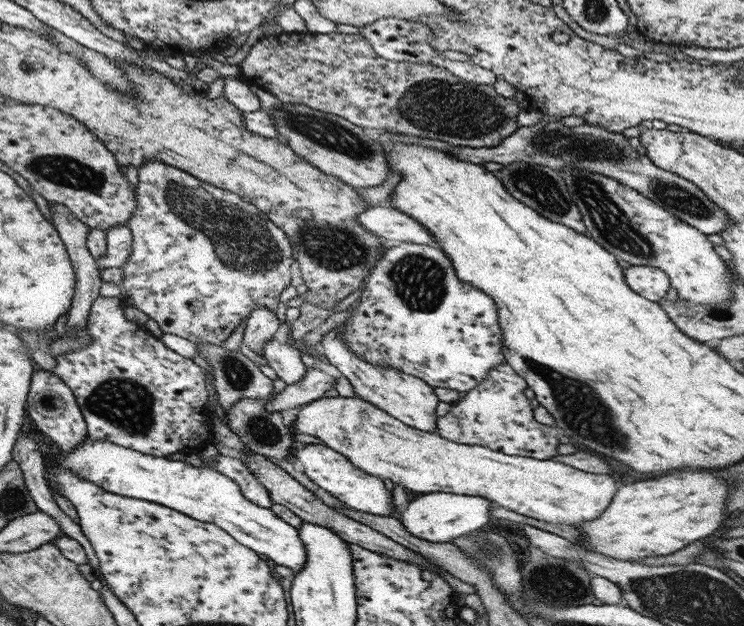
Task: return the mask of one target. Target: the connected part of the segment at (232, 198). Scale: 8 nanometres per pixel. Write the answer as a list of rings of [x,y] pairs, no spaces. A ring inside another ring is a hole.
[[[148,160],[146,164],[142,164],[138,170],[138,178],[139,181],[136,186],[136,202],[138,203],[136,203],[136,209],[134,209],[132,217],[128,219],[127,224],[133,234],[134,243],[132,243],[131,255],[128,257],[128,261],[121,268],[124,271],[121,297],[126,304],[138,308],[140,312],[144,312],[146,316],[156,320],[163,333],[182,337],[194,342],[196,345],[224,345],[232,332],[236,332],[236,328],[246,322],[248,316],[252,314],[252,310],[256,310],[256,308],[268,308],[272,312],[278,310],[282,290],[286,290],[292,284],[290,270],[292,270],[295,255],[290,238],[268,218],[268,215],[258,210],[253,204],[242,200],[242,197],[236,193],[218,188],[216,185],[203,180],[198,180],[198,178],[180,170],[180,168],[162,164],[158,160]]]

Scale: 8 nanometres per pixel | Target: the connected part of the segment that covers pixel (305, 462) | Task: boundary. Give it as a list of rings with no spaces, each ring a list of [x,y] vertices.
[[[305,444],[301,448],[292,450],[292,458],[311,481],[338,498],[340,502],[347,504],[351,509],[376,516],[393,516],[392,510],[396,509],[396,505],[394,505],[392,493],[386,490],[383,480],[378,476],[363,472],[342,453],[336,452],[324,444]]]

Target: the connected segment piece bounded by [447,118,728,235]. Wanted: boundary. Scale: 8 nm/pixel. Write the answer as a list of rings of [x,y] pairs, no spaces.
[[[543,118],[529,127],[519,127],[516,132],[504,138],[499,146],[493,148],[453,147],[448,154],[456,160],[466,160],[472,164],[483,165],[486,162],[508,164],[524,161],[532,164],[546,165],[554,170],[558,169],[586,169],[594,173],[603,174],[628,185],[628,187],[642,193],[656,204],[686,221],[702,233],[716,234],[728,228],[728,213],[707,197],[702,189],[693,182],[662,170],[656,166],[648,156],[641,156],[629,144],[623,132],[608,132],[598,126],[568,127],[560,119],[544,122]]]

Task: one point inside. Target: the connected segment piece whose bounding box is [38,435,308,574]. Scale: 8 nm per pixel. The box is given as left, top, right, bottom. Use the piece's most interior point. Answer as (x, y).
(202, 493)

